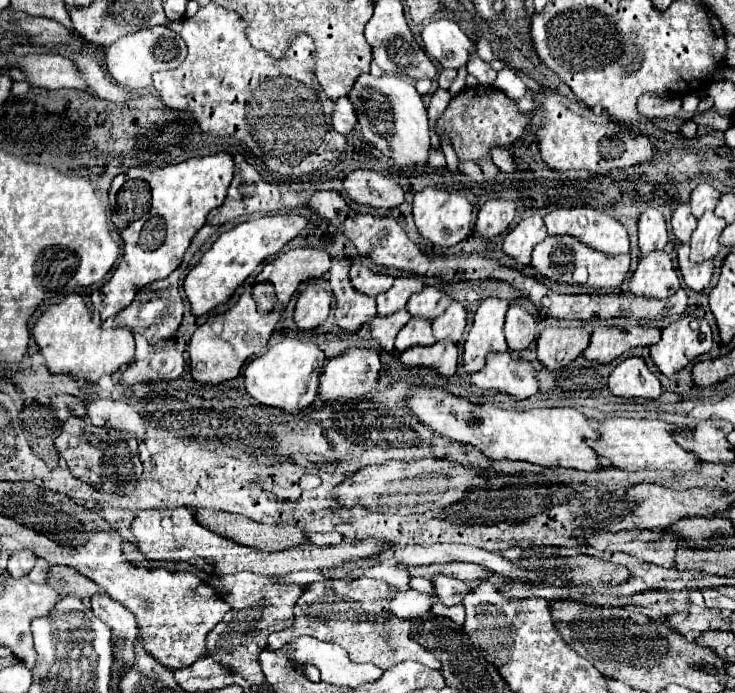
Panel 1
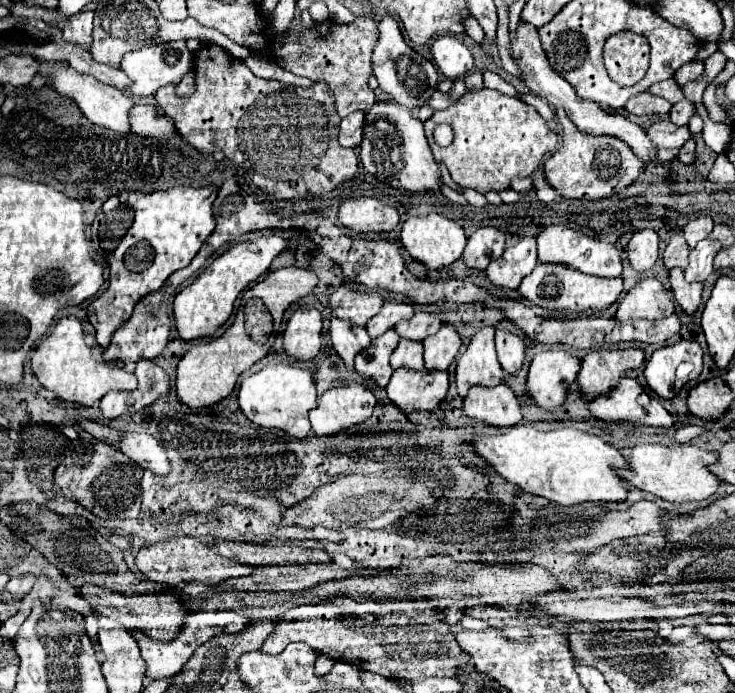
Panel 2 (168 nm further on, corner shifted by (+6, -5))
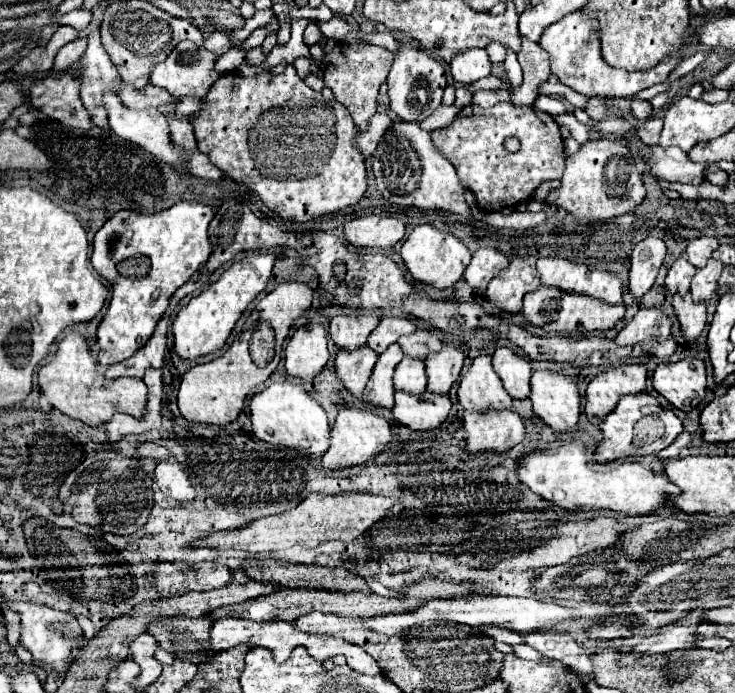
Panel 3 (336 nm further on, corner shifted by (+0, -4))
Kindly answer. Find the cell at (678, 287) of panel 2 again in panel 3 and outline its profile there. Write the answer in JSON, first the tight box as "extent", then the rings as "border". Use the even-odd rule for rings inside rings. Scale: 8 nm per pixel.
{"extent":[672,295,706,341],"border":[[[674,295],[672,297],[672,309],[680,323],[682,335],[686,341],[694,341],[706,327],[706,305],[694,303],[690,295]]]}

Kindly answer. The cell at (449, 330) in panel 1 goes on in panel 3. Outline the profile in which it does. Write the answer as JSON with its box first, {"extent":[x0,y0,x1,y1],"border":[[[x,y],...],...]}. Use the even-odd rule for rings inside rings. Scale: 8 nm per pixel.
{"extent":[426,345,464,395],"border":[[[444,345],[438,353],[426,359],[428,391],[434,395],[448,395],[460,377],[464,353],[452,345]]]}

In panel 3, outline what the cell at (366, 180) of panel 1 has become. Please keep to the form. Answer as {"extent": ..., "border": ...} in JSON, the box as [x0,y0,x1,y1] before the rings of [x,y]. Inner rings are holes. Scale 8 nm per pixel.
{"extent":[344,215,406,247],"border":[[[366,215],[344,225],[344,237],[354,247],[394,247],[406,233],[406,227],[396,217]]]}

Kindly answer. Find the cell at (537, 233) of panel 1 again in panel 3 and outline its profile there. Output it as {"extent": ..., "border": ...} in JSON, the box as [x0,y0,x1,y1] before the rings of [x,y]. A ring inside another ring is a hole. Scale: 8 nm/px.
{"extent":[486,257,538,315],"border":[[[514,257],[510,267],[488,285],[486,299],[496,309],[514,315],[522,311],[522,297],[538,287],[536,257]]]}

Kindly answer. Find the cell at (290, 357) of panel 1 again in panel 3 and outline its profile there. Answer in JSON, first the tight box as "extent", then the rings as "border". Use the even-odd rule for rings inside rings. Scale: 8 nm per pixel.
{"extent":[250,379,330,455],"border":[[[292,379],[276,381],[262,393],[256,393],[250,399],[250,413],[254,437],[274,447],[288,447],[310,455],[326,453],[330,447],[330,425],[326,411],[304,391],[300,383],[294,383]]]}

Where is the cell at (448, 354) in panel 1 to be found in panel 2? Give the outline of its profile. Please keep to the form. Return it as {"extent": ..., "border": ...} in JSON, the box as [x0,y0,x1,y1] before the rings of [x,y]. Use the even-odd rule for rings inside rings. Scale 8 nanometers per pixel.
{"extent":[388,370,448,412],"border":[[[394,370],[388,386],[388,398],[404,412],[432,410],[448,392],[448,372],[444,370]]]}

